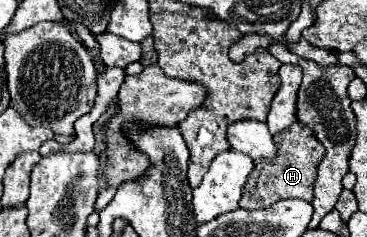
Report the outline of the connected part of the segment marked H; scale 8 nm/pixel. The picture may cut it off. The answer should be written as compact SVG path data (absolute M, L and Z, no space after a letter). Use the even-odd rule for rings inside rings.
M293 123L291 127L283 129L281 133L273 135L275 145L279 147L279 155L275 163L255 163L255 169L251 171L243 197L239 201L241 209L267 209L273 203L281 199L313 199L313 181L315 181L315 171L319 161L325 155L325 147L311 135L311 129L303 127L301 123Z

